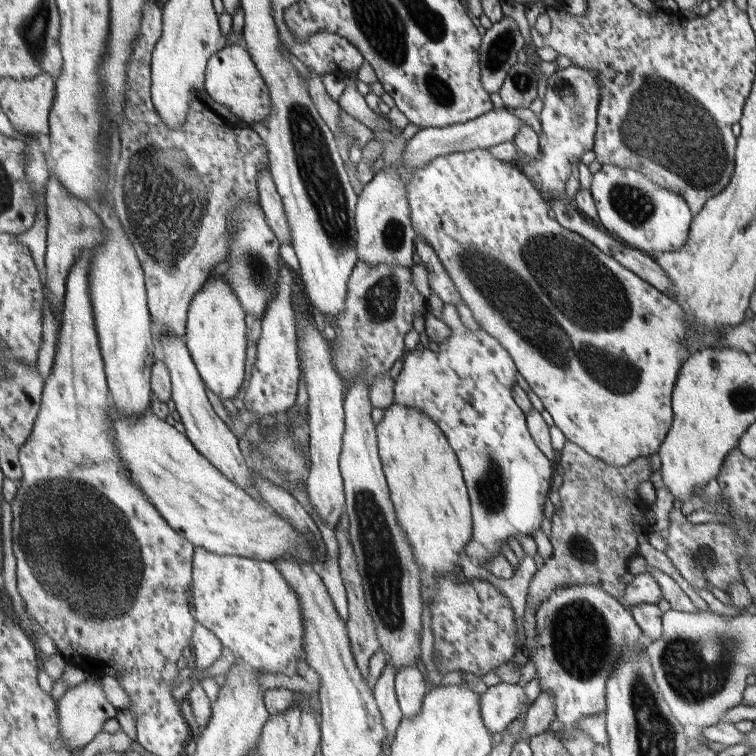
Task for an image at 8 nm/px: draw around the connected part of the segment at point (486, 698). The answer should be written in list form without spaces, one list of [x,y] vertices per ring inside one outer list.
[[[498,683],[488,687],[484,694],[480,694],[480,715],[482,721],[490,733],[502,733],[504,729],[511,725],[511,722],[518,718],[520,713],[526,713],[530,708],[528,697],[524,693],[523,684]]]

